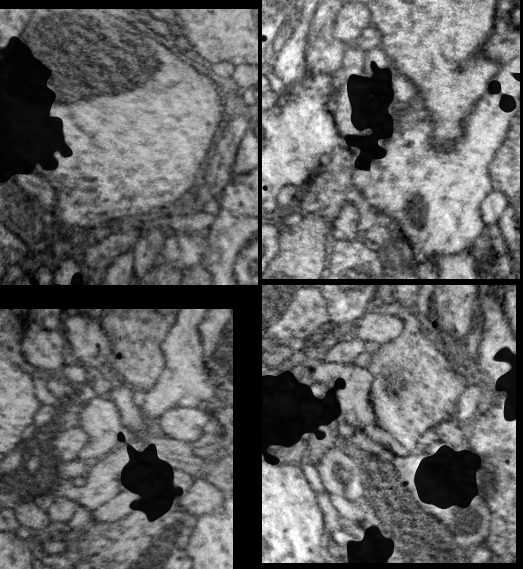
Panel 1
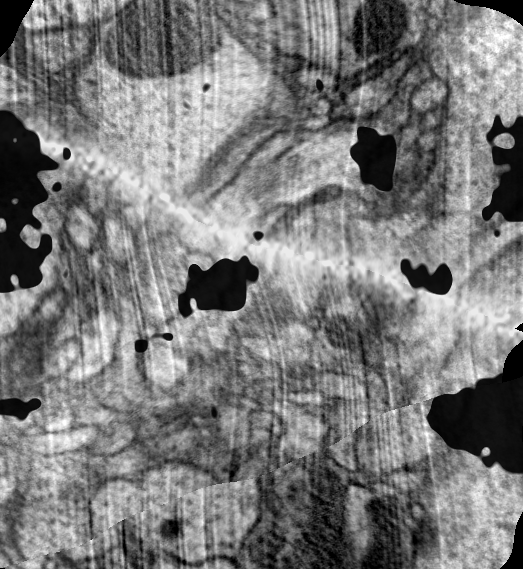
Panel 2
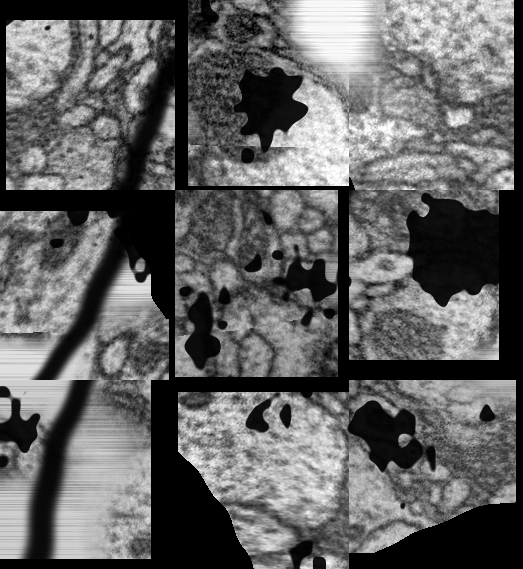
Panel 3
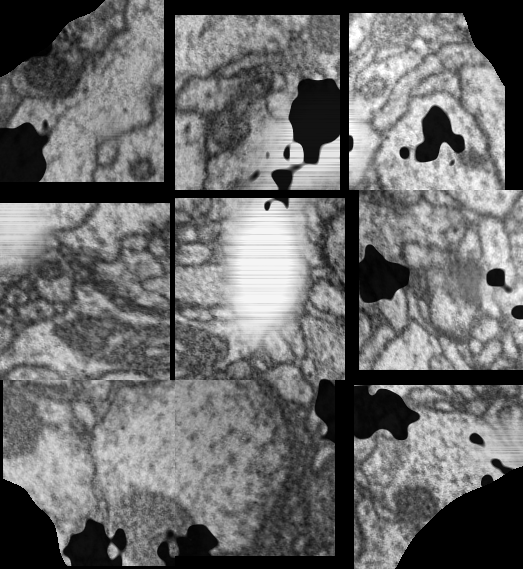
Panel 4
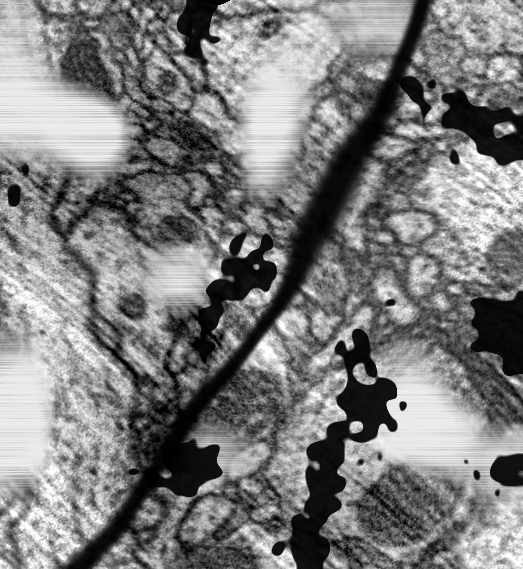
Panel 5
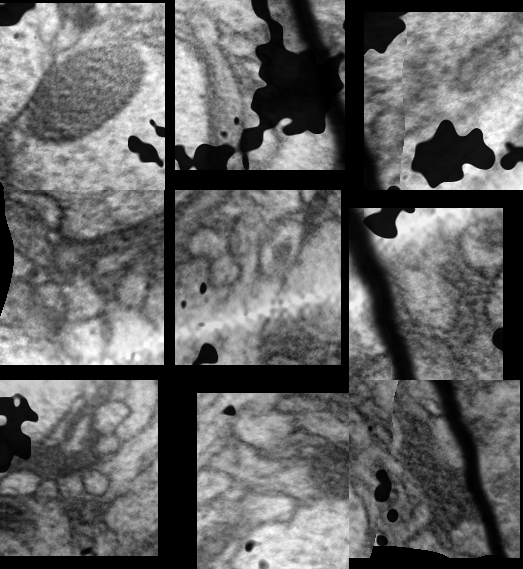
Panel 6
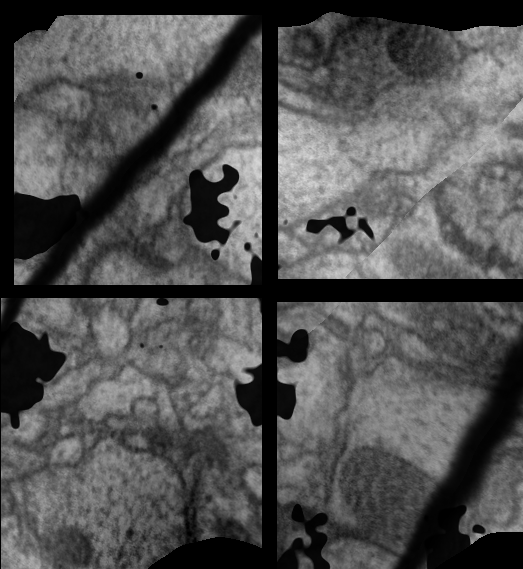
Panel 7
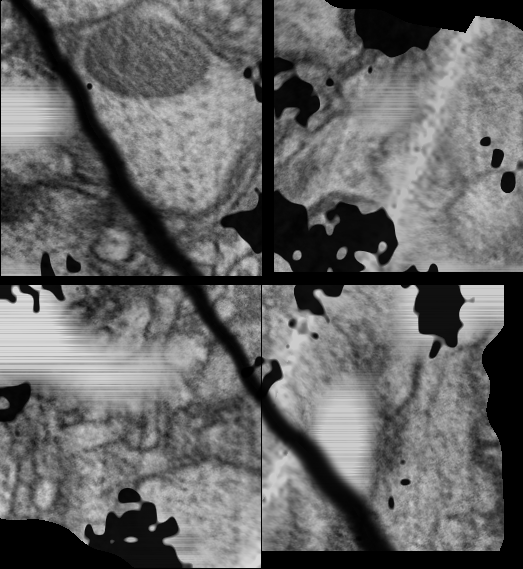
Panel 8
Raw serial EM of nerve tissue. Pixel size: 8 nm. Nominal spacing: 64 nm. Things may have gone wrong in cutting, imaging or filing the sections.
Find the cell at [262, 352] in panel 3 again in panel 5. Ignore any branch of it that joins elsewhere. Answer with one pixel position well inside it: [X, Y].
[248, 460]

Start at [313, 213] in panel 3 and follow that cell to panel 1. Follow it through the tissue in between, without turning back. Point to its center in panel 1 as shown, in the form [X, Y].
[371, 38]

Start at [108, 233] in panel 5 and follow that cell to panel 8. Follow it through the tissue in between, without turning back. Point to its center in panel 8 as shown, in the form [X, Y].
[377, 294]

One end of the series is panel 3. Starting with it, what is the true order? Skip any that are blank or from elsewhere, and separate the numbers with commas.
3, 6, 1, 2, 8, 7, 4, 5

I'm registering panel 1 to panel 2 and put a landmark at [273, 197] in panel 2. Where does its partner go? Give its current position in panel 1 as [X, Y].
[277, 179]

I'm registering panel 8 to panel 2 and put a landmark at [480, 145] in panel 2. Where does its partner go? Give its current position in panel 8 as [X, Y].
[496, 107]

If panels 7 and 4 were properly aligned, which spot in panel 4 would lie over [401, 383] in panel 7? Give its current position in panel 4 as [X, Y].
[139, 409]

